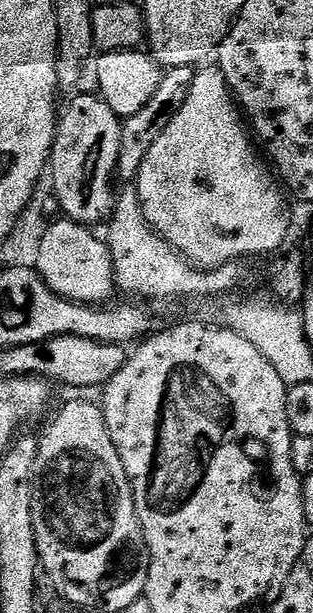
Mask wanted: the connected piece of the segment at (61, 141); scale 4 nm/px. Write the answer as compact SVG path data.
M99 94L79 95L65 111L63 108L56 124L56 140L50 160L52 191L67 218L85 225L104 225L111 220L118 198L117 192L112 192L112 179L120 156L122 119Z

